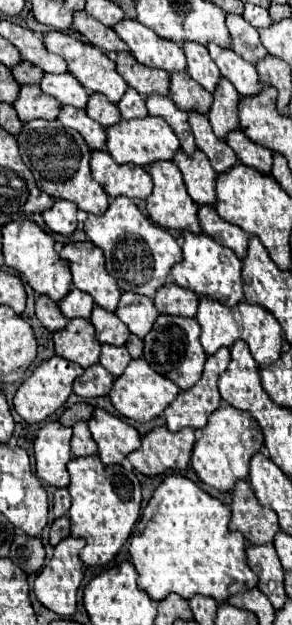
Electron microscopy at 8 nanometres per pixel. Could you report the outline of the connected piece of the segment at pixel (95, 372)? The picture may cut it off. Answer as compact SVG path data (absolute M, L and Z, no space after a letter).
M94 363L84 371L84 375L78 381L74 381L74 393L80 397L108 395L112 383L114 383L114 377L100 363Z

